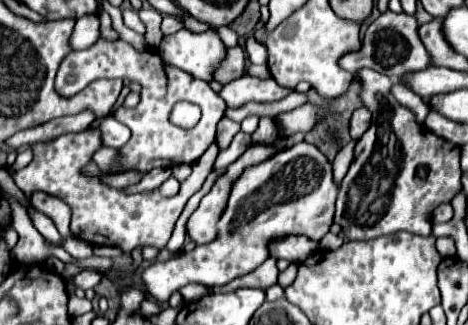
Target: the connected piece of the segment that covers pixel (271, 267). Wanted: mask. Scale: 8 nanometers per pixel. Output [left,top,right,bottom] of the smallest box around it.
[211,257,279,293]

